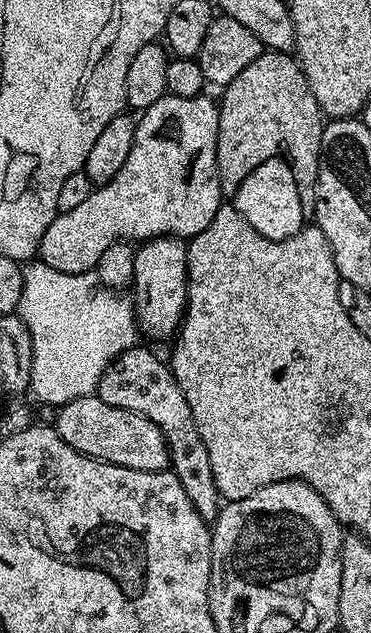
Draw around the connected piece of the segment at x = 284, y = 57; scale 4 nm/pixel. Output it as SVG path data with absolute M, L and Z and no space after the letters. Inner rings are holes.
M264 50L244 72L227 83L221 95L217 169L219 187L224 196L234 196L247 175L263 161L282 153L292 169L299 199L303 198L303 187L317 187L325 116L317 105L302 67L292 54ZM303 167L311 167L311 171L303 171Z

